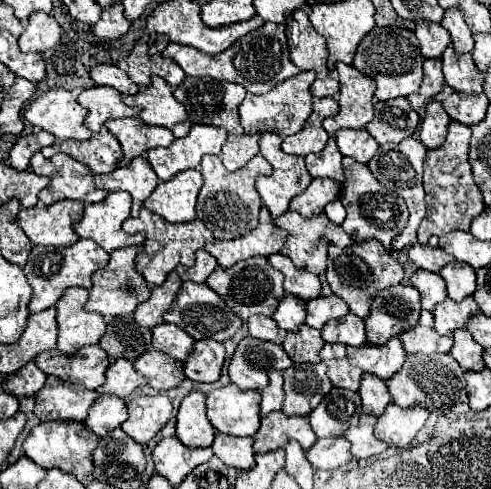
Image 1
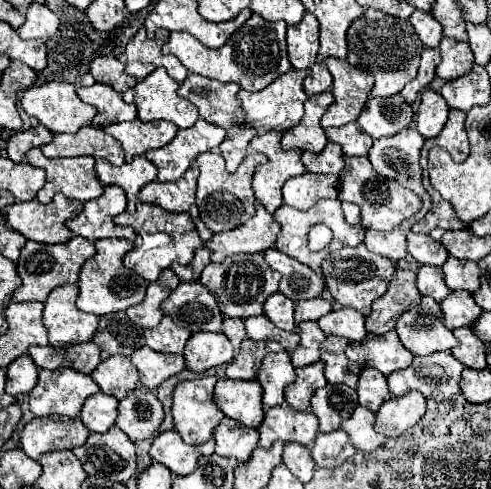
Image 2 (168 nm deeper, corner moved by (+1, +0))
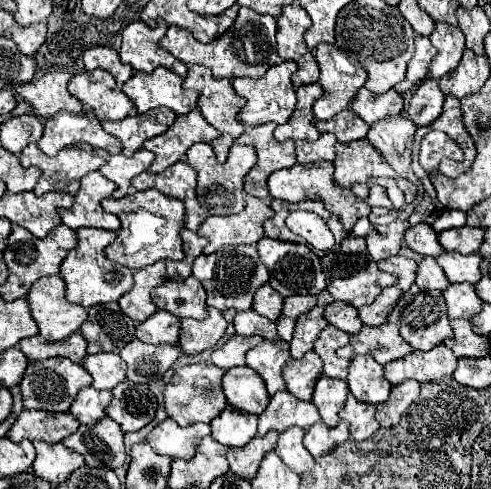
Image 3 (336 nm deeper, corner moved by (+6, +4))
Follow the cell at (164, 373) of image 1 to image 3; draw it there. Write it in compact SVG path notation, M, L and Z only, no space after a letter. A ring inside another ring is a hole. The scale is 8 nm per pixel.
M131 339L121 349L121 357L127 363L127 379L131 379L133 383L159 381L179 355L181 351L175 345L153 345L139 339Z

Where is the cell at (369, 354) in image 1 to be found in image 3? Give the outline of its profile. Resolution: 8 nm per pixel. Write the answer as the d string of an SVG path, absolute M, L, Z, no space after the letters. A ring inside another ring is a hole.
M387 321L379 327L363 325L363 329L357 335L351 335L349 345L341 347L337 355L345 359L353 359L357 355L373 353L377 363L385 365L389 361L409 355L411 351L413 351L411 345L399 335L399 327Z

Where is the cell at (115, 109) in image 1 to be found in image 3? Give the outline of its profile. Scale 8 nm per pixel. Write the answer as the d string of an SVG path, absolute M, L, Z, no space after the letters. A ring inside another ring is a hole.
M103 69L71 77L69 93L83 103L83 111L93 111L99 121L125 119L133 109L133 101L127 99L113 75Z

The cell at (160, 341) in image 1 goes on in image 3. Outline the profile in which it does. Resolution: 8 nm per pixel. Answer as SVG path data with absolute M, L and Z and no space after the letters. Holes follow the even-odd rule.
M155 311L151 317L147 317L143 323L135 327L137 339L145 343L171 343L175 345L179 339L181 323L175 315L169 311Z

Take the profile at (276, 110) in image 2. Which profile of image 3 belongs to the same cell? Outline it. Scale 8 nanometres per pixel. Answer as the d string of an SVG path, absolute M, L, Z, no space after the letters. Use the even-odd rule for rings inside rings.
M283 61L279 65L273 65L265 77L261 79L251 79L251 77L237 77L233 79L233 87L237 91L237 95L245 97L247 103L243 105L243 109L237 113L239 123L247 125L247 127L255 127L261 123L287 123L293 109L295 109L295 87L291 83L291 73L297 71L297 63L293 61Z

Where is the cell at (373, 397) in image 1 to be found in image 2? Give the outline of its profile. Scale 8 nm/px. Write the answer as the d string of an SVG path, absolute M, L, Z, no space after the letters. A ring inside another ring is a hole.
M364 369L360 373L356 391L358 391L358 403L362 407L374 411L374 413L380 409L380 405L384 401L390 399L386 377L380 371L374 371L374 369Z

